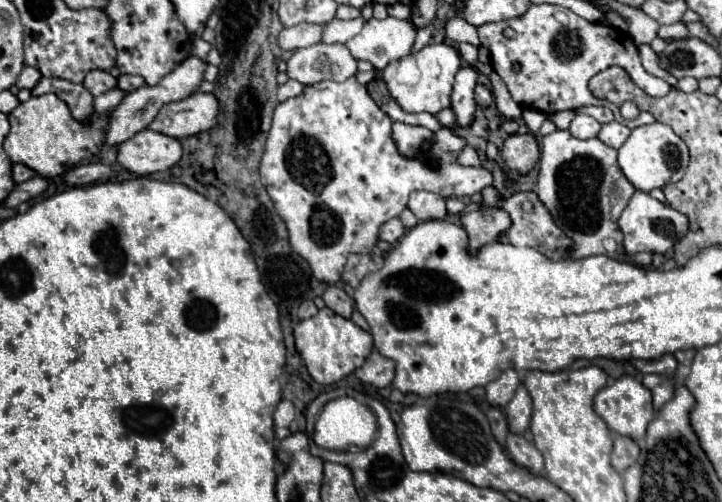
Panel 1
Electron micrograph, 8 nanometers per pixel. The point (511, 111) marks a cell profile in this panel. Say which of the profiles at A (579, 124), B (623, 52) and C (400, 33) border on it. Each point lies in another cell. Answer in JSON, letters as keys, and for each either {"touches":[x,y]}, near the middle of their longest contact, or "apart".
{"A":"apart","B":{"touches":[507,89]},"C":"apart"}

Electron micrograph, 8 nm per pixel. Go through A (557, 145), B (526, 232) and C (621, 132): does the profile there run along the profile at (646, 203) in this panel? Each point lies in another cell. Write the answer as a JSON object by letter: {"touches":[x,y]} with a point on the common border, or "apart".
{"A":{"touches":[617,221]},"B":"apart","C":"apart"}

